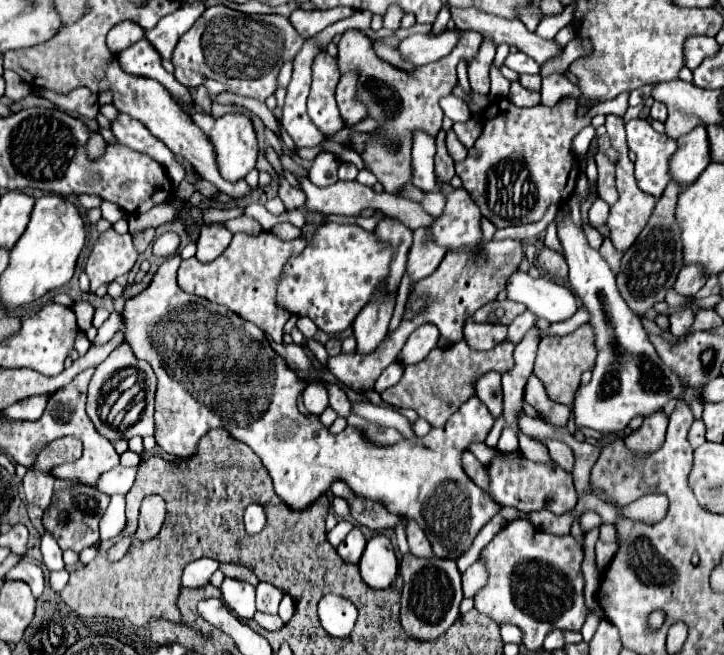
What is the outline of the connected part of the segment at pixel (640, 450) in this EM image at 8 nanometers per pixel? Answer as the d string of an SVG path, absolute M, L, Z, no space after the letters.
M655 412L643 422L643 426L637 432L625 438L625 446L637 456L649 456L657 452L657 448L661 448L665 440L665 430L667 430L665 414Z

